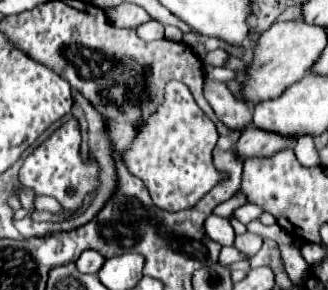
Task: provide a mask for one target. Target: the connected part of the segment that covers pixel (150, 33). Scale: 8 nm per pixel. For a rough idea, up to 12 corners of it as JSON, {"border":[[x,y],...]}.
{"border":[[154,20],[136,28],[146,42],[164,38],[164,26]]}

